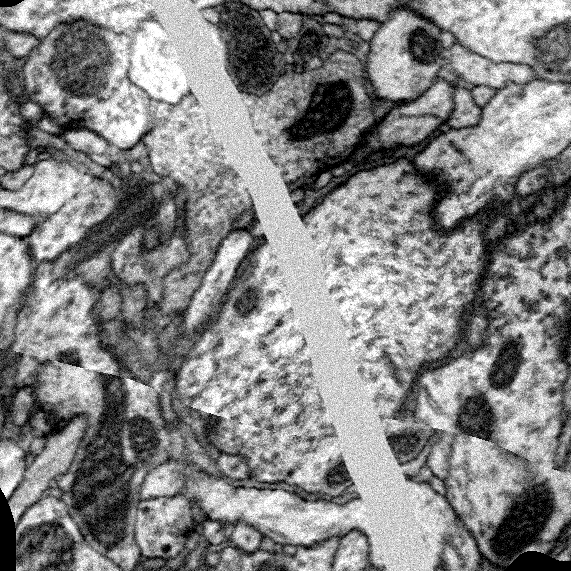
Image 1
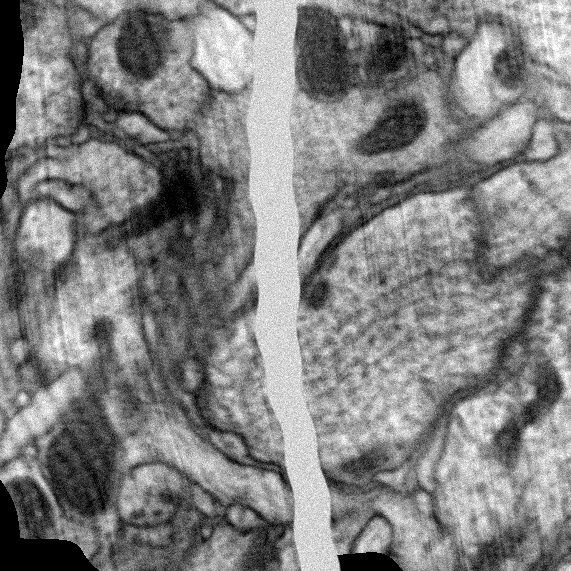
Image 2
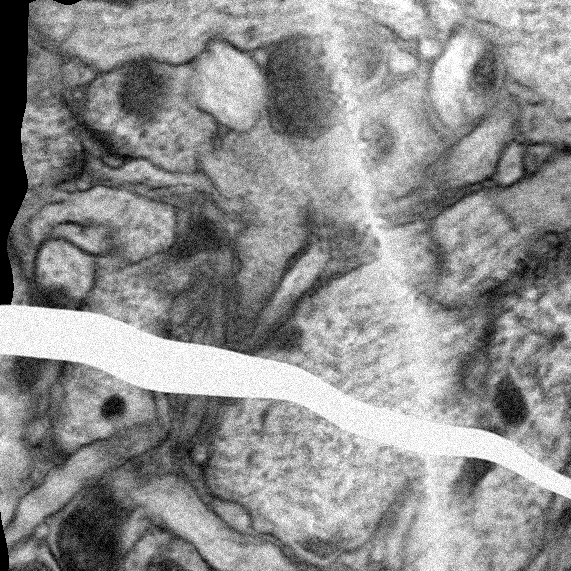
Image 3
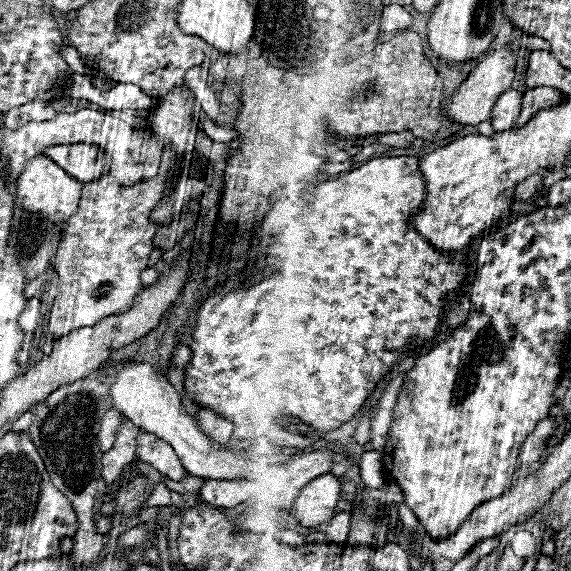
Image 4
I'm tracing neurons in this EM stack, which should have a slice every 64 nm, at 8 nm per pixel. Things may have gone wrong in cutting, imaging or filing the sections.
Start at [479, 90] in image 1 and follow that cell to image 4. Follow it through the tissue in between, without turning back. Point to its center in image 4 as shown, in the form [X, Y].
[536, 99]

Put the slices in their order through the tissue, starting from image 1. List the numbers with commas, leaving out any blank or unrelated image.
1, 2, 3, 4

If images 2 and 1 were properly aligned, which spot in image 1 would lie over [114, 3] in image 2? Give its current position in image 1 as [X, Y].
[44, 23]

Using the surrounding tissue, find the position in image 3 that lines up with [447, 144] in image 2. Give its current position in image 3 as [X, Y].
[415, 168]

